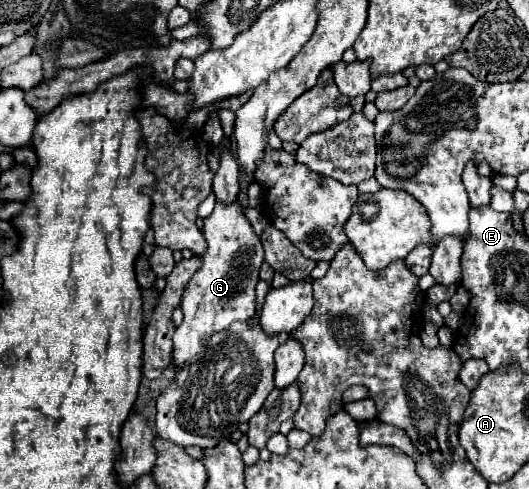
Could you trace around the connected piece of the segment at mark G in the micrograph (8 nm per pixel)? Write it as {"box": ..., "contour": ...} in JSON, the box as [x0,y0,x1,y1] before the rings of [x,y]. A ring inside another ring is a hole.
{"box":[174,201,264,387],"contour":[[[216,201],[210,217],[204,219],[204,237],[208,237],[208,249],[200,255],[202,265],[186,283],[180,309],[184,313],[184,321],[174,331],[174,371],[176,385],[182,387],[188,369],[206,353],[206,343],[210,335],[228,329],[234,321],[246,321],[256,311],[256,283],[260,265],[264,261],[264,251],[258,235],[254,233],[250,221],[244,215],[240,201],[222,203]]]}

